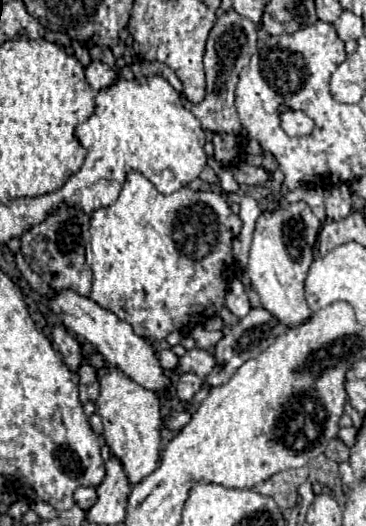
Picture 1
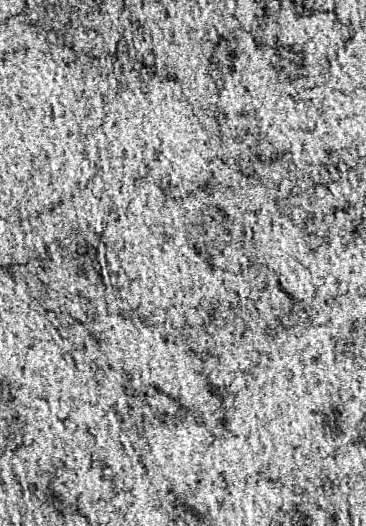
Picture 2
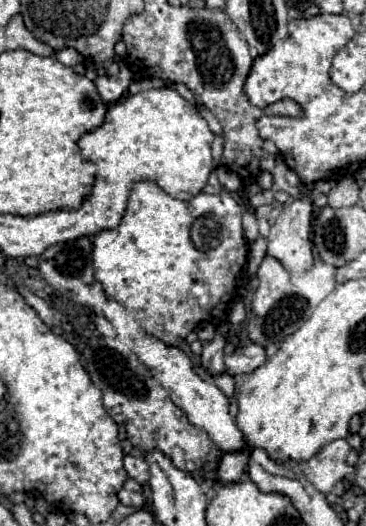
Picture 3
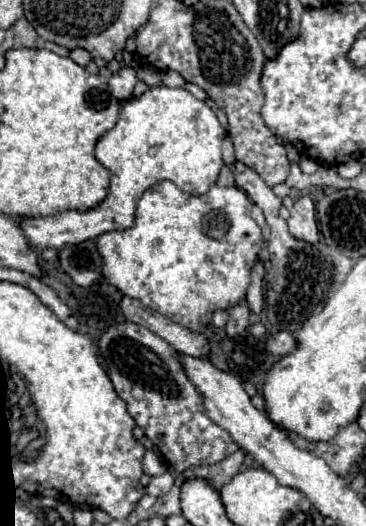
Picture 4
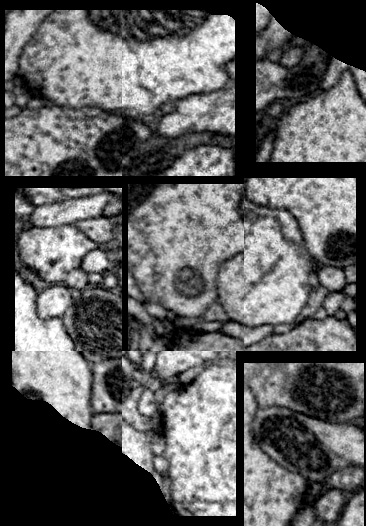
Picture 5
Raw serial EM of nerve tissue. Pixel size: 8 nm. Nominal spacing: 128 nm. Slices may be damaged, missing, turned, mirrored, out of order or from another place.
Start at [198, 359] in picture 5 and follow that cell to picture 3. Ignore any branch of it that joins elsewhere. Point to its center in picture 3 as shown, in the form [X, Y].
[201, 48]

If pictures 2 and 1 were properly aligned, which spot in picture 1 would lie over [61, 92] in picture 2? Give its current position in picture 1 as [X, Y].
[60, 80]

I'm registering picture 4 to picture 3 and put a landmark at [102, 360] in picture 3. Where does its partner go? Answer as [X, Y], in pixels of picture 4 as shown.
[120, 354]

